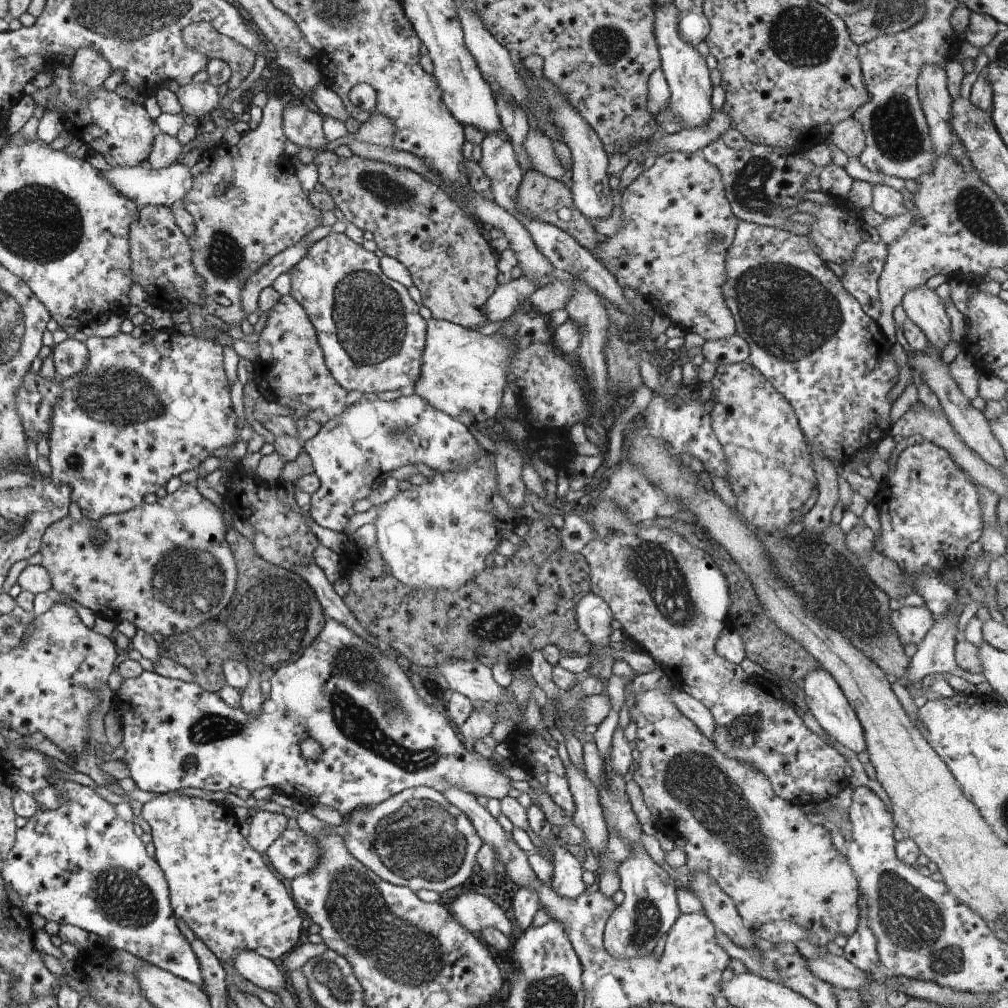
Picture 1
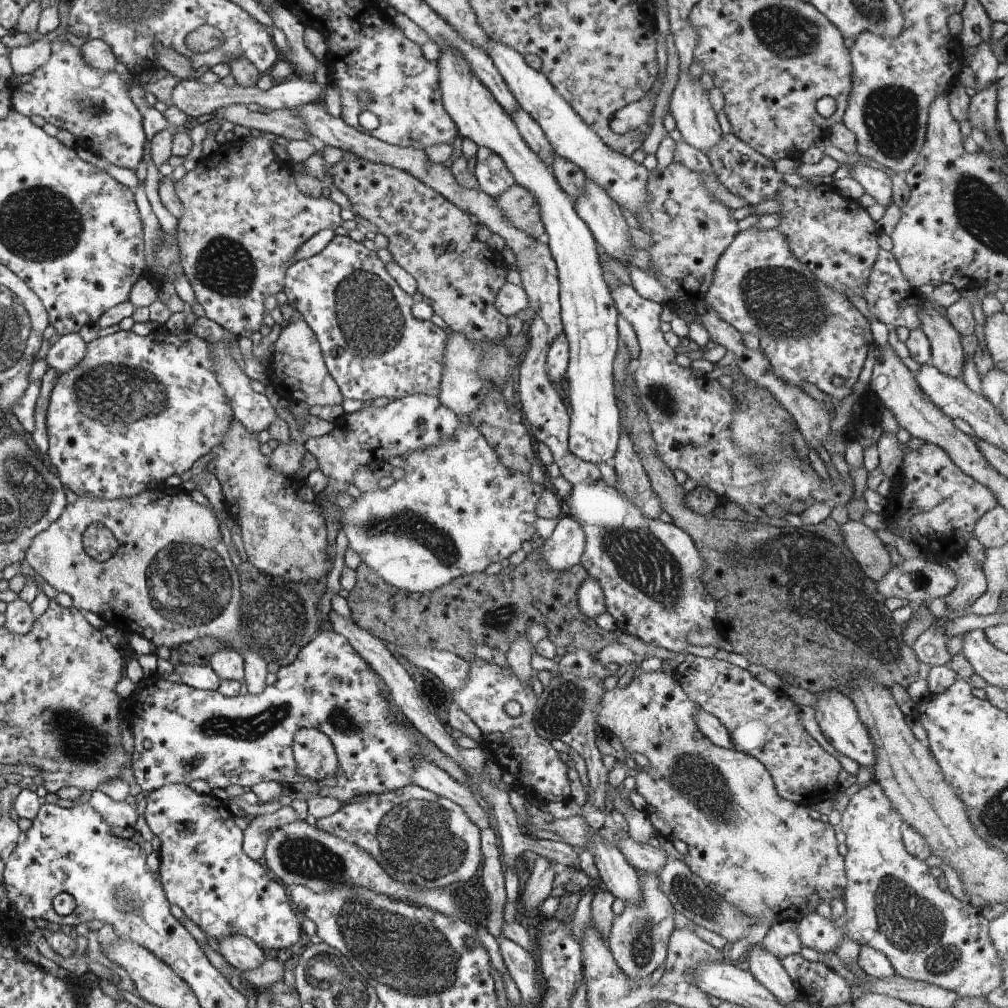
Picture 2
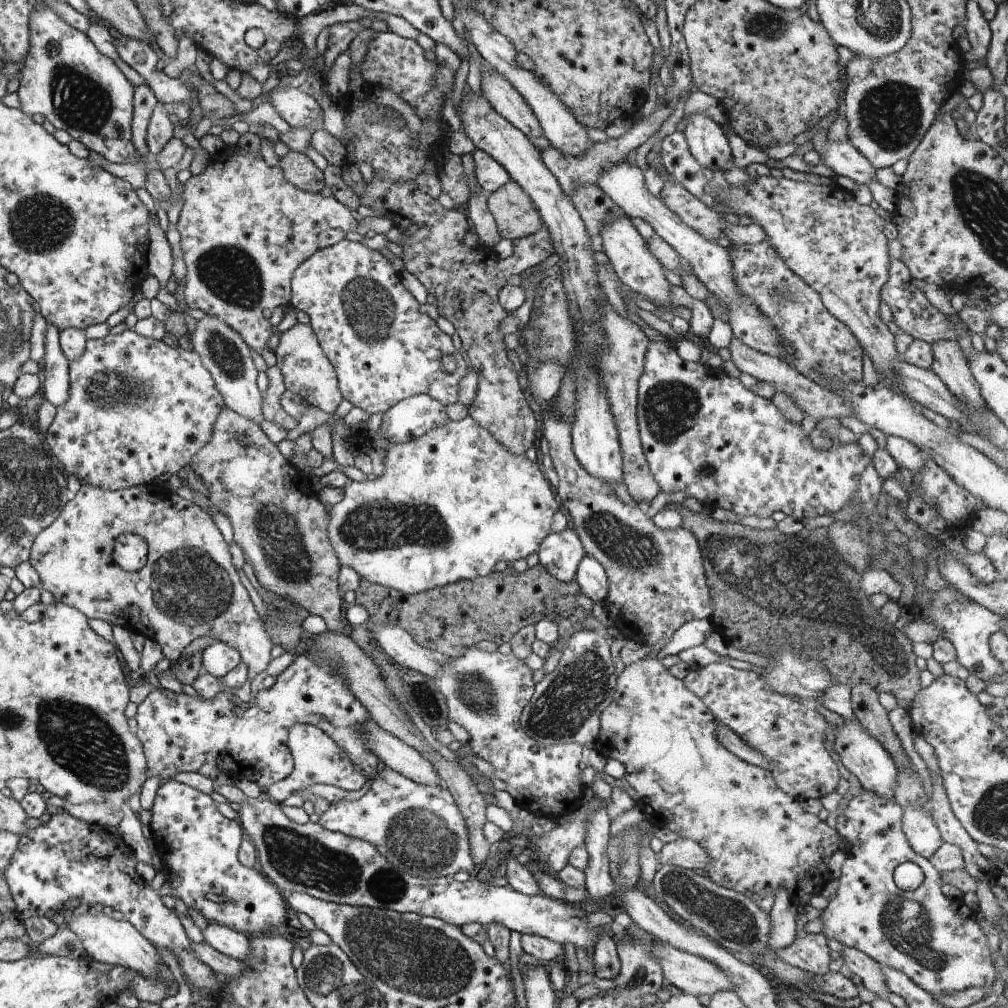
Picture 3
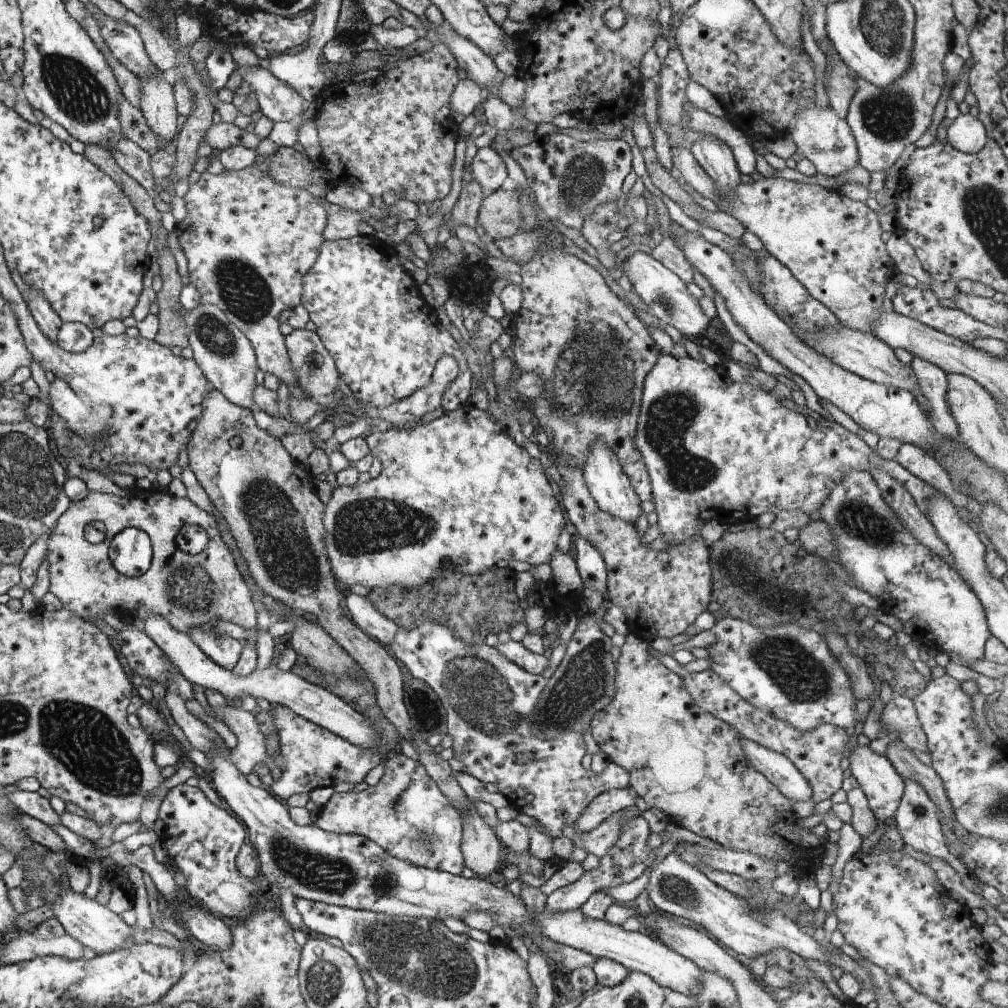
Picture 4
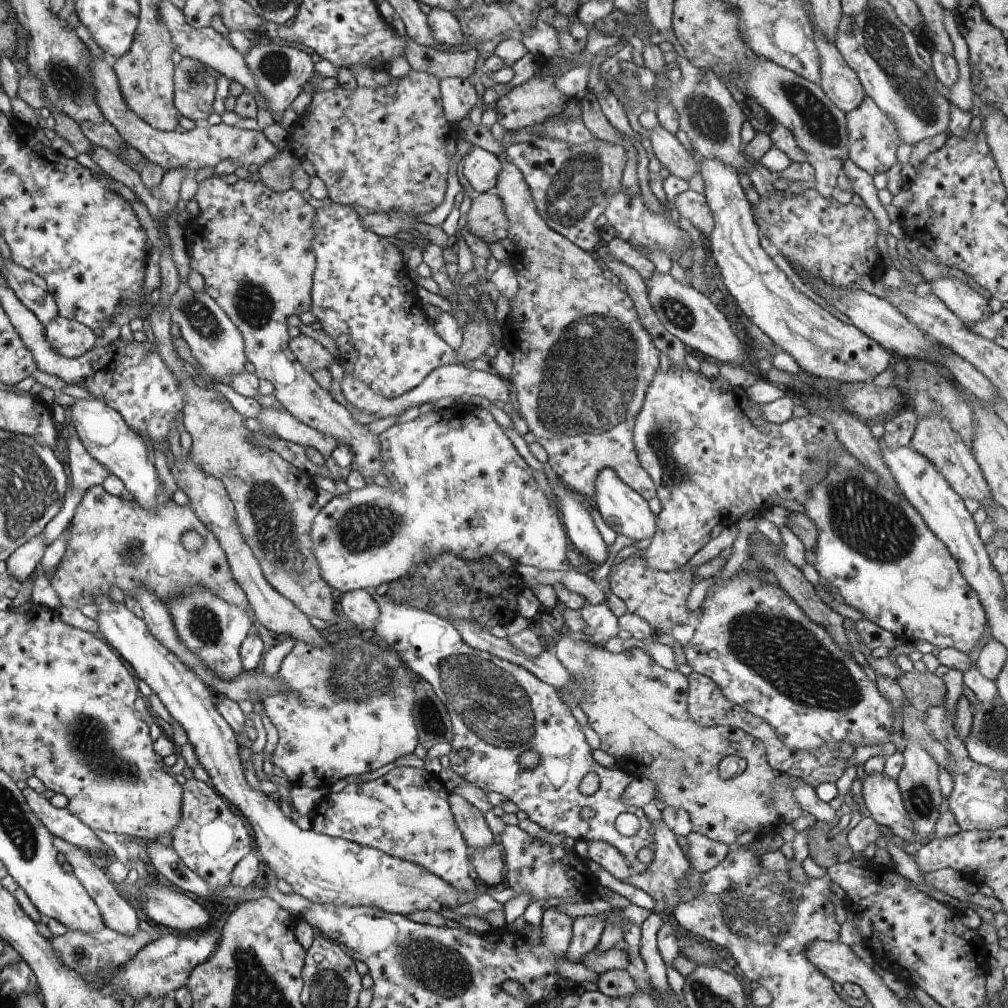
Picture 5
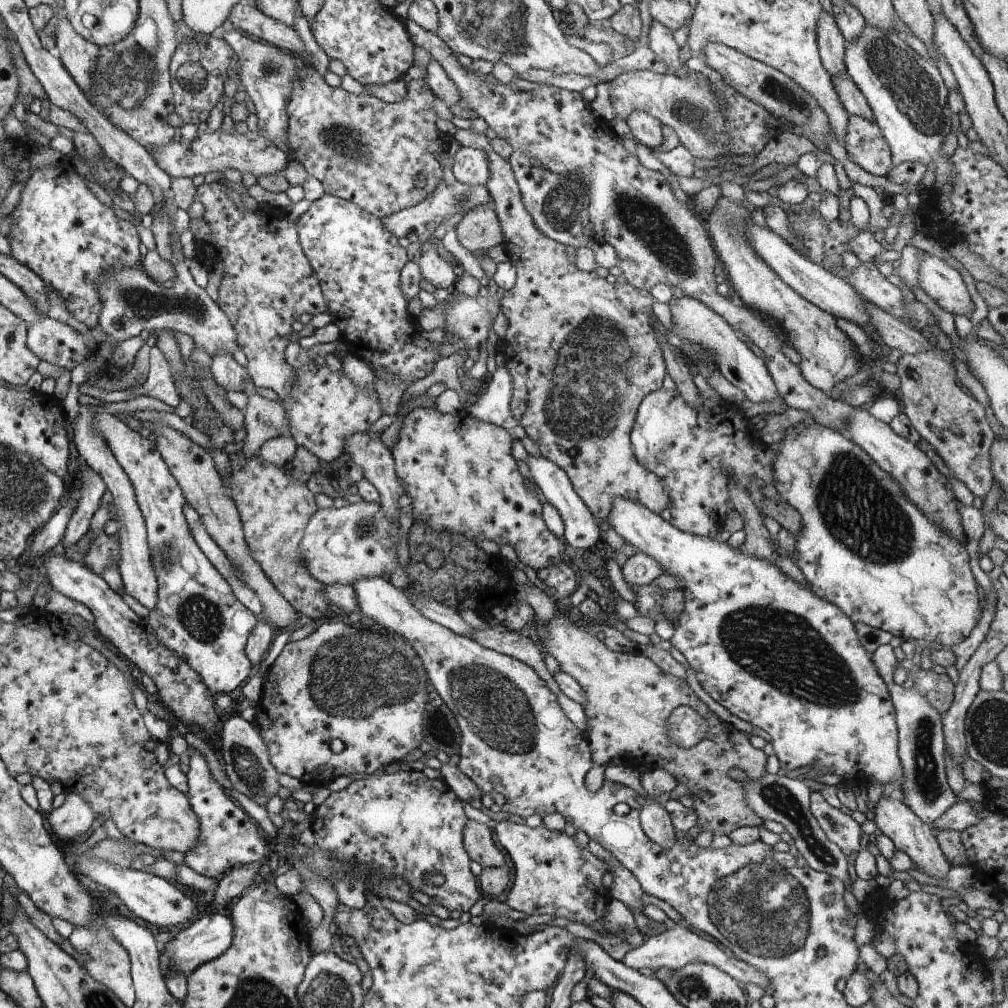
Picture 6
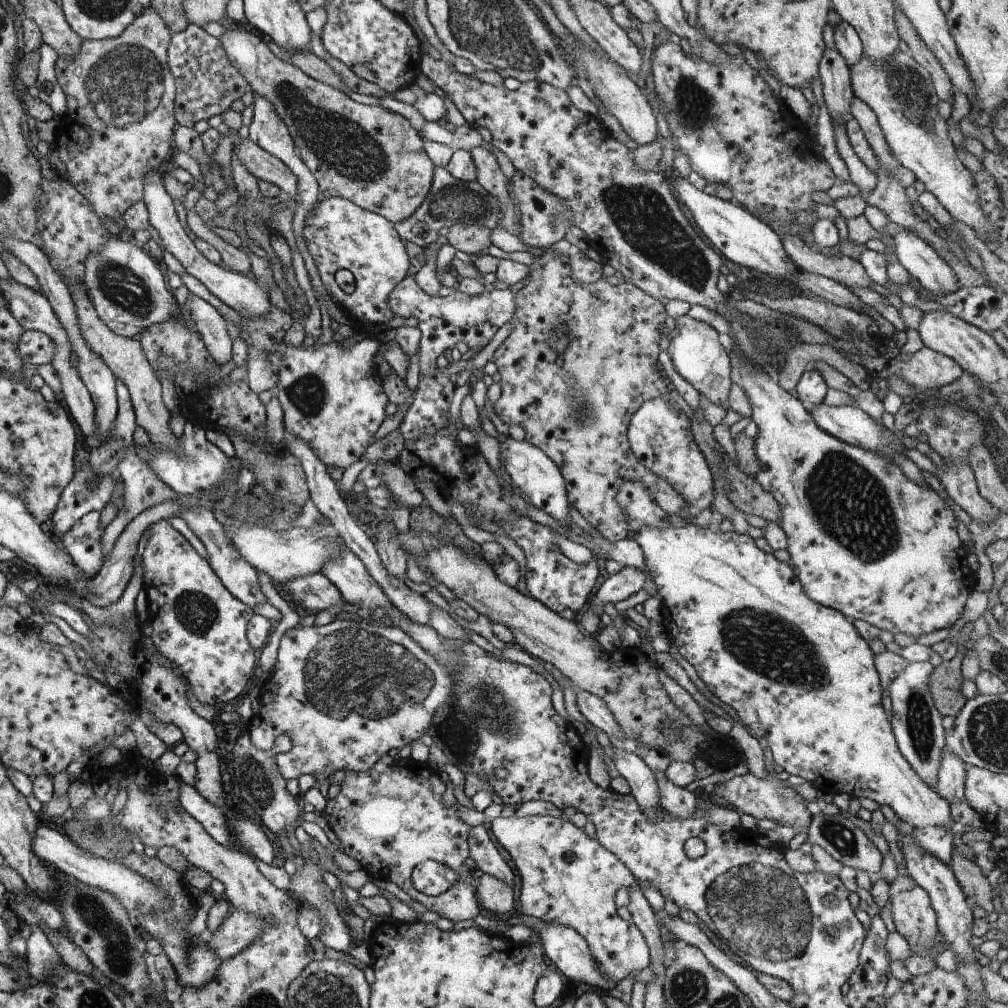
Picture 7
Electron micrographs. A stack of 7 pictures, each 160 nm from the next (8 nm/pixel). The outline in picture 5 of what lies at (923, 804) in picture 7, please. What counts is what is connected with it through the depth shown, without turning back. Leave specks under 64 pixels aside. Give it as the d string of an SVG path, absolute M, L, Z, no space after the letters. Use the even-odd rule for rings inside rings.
M605 468L601 470L595 478L594 504L600 511L604 522L617 534L624 534L628 538L638 541L643 538L652 538L657 526L657 516L655 516L647 500L628 486L614 470ZM741 570L732 576L730 582L725 583L720 588L714 585L708 590L702 607L700 619L693 620L695 627L694 635L684 647L687 664L694 672L703 674L711 678L715 685L722 691L722 694L730 699L735 705L742 706L749 713L763 718L776 731L778 738L792 750L812 750L818 748L822 743L841 744L843 741L858 746L861 740L865 740L868 745L882 745L891 740L892 724L894 716L890 703L880 694L877 685L874 685L862 670L862 667L848 656L827 633L827 630L808 618L808 615L784 592L780 586L765 583L762 576L754 576Z

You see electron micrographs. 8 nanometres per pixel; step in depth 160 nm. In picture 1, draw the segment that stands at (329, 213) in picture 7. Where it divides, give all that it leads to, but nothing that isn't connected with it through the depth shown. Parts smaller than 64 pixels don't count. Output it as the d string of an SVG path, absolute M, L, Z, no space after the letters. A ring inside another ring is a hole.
M329 233L310 246L304 258L290 270L290 295L308 313L316 329L325 363L336 382L348 392L358 390L362 394L380 394L403 386L415 388L421 373L427 320L418 313L420 306L408 294L408 288L382 272L380 259L345 233Z

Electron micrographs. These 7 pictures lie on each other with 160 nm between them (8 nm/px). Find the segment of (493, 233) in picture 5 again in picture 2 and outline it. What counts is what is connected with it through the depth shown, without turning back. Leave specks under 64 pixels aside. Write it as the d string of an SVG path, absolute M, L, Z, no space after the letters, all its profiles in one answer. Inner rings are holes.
M513 185L496 196L496 206L502 210L506 220L520 232L538 239L545 233L538 204L534 200L531 192L528 192L524 186Z

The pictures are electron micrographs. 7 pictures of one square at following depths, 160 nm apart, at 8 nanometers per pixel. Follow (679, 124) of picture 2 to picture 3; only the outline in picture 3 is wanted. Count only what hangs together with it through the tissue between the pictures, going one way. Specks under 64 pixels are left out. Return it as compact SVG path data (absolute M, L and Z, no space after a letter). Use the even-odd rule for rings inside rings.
M704 113L690 114L682 118L685 135L690 153L700 166L722 174L724 166L733 161L726 133L722 127Z

